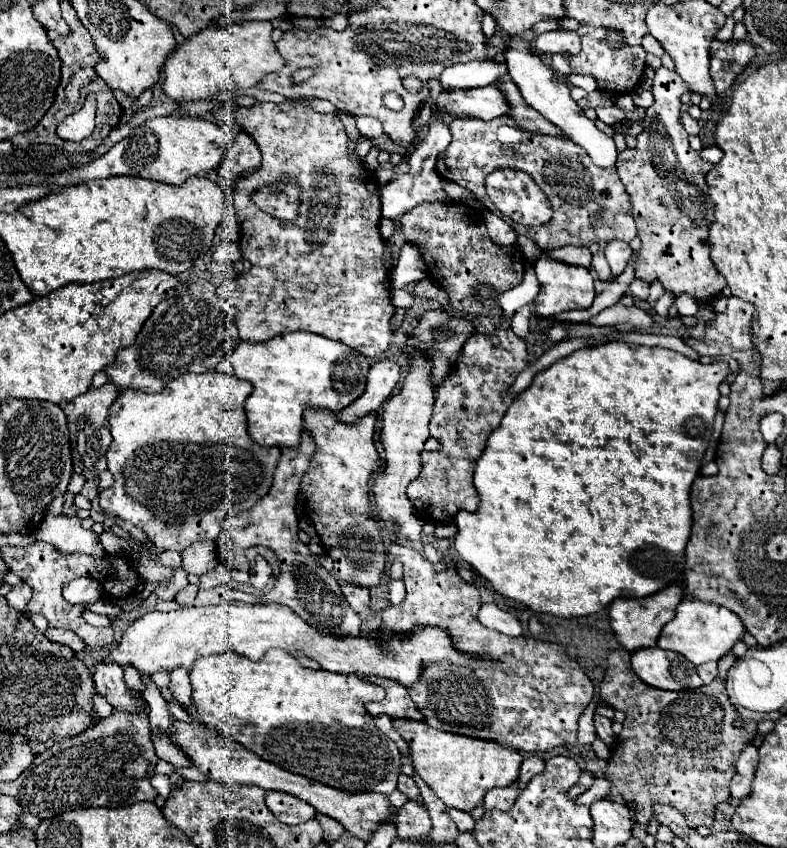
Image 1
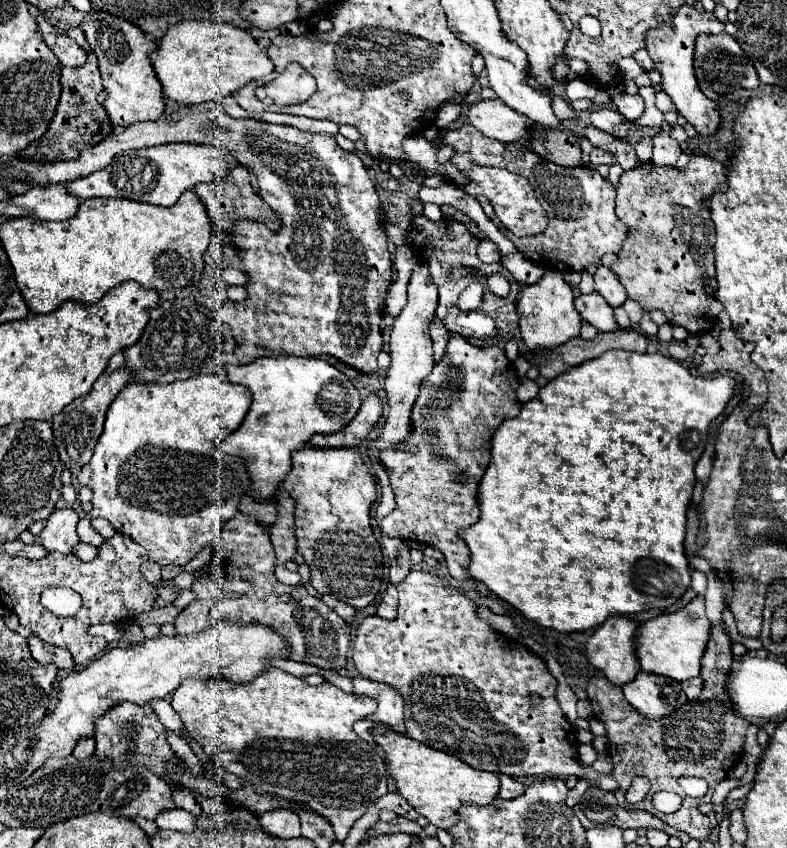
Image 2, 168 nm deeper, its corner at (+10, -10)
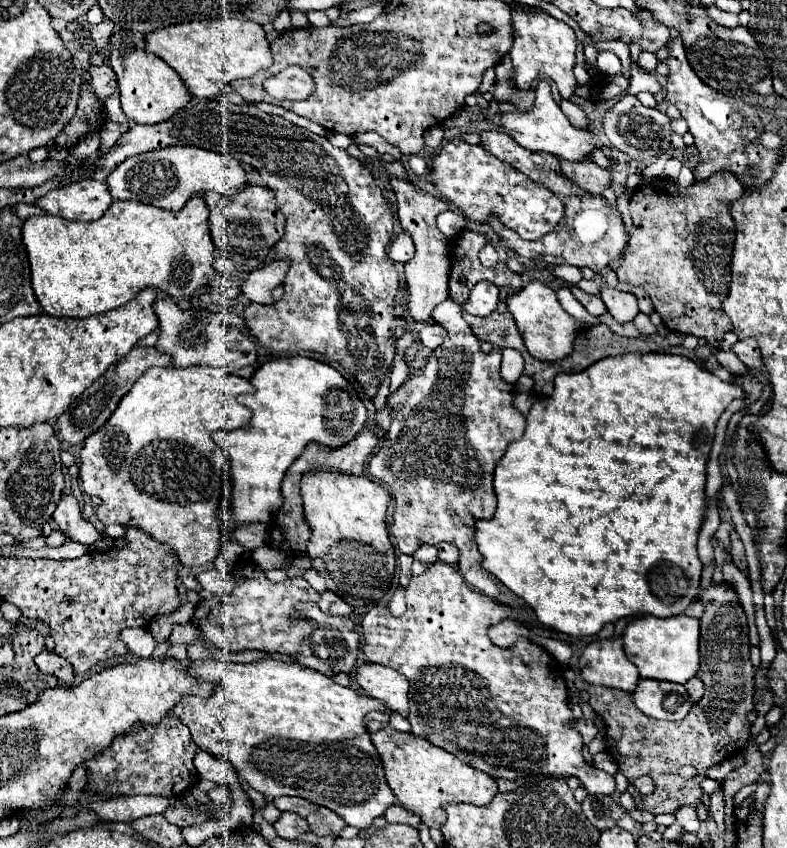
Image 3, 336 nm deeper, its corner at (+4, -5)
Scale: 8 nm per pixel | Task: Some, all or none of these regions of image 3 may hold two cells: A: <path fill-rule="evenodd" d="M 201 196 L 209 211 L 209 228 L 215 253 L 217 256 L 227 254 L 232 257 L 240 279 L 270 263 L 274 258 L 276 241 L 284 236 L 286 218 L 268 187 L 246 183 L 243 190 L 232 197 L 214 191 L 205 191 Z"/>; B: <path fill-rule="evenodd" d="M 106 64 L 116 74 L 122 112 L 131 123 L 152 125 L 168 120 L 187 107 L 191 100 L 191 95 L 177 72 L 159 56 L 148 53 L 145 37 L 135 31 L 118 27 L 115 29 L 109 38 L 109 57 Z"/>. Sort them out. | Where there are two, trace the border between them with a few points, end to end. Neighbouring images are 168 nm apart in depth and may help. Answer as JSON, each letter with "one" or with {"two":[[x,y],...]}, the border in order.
{"A":"one","B":"one"}

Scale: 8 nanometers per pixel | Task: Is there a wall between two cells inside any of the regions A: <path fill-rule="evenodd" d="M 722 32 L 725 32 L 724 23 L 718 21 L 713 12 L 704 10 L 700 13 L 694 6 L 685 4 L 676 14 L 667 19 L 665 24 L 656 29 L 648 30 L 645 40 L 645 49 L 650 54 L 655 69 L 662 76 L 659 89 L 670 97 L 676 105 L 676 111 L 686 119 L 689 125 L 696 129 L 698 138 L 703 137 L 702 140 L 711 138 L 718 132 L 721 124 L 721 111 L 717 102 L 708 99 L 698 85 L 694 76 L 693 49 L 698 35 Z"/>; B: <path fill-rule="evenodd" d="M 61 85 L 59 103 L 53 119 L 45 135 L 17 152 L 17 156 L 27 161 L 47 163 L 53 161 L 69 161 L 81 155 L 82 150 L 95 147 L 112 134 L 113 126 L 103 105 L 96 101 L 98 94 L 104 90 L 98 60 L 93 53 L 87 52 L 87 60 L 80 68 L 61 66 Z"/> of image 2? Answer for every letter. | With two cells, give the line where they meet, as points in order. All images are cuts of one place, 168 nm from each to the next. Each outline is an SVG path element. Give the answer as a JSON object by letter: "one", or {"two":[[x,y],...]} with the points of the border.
{"A":"one","B":"one"}

